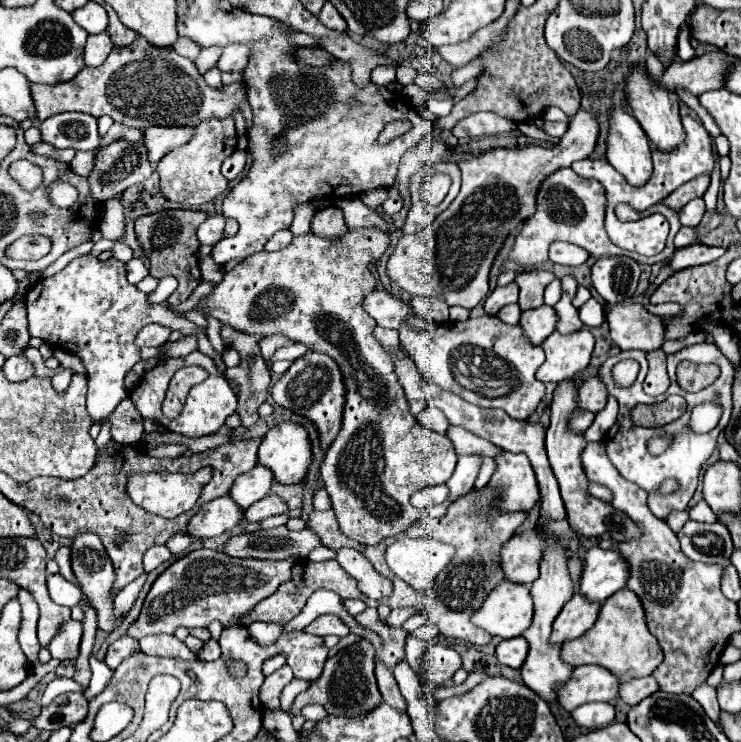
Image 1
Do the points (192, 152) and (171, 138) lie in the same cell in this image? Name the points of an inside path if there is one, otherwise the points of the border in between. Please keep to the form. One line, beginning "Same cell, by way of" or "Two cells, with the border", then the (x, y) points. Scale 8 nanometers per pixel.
Two cells, with the border (154, 166), (158, 165), (158, 162), (168, 152), (190, 142), (191, 137), (194, 137), (195, 127)

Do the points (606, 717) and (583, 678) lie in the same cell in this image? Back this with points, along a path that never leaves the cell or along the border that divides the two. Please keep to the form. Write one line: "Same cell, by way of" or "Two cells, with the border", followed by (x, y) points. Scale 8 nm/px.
Two cells, with the border (571, 713), (576, 708), (578, 708), (578, 706), (590, 702), (600, 701), (614, 703)

